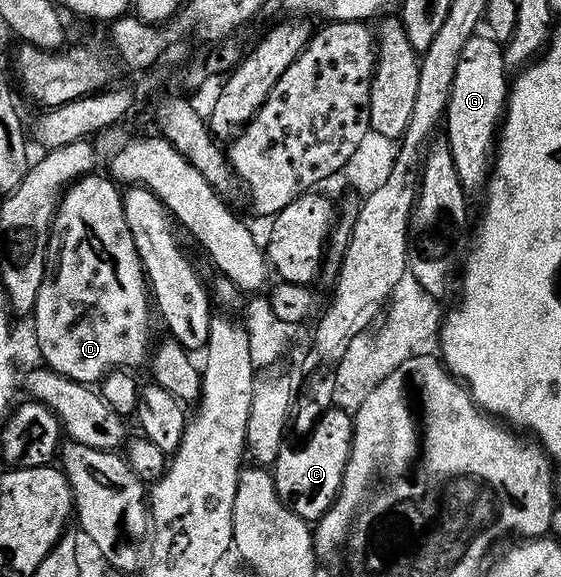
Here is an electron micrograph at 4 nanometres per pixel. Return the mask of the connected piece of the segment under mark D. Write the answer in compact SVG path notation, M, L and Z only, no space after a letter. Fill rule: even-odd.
M98 174L79 176L62 193L46 242L44 282L40 282L40 294L36 294L32 313L32 331L39 346L41 363L68 379L89 386L103 381L114 369L137 370L141 364L143 367L152 351L152 297L132 242L132 230L128 230L124 218L122 192L111 180L106 176L98 177Z

